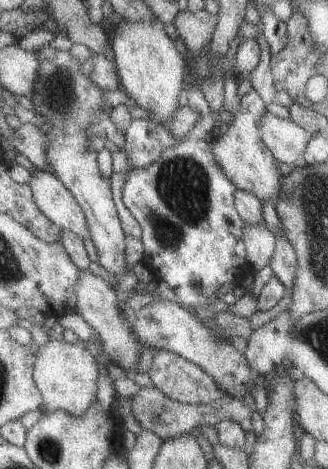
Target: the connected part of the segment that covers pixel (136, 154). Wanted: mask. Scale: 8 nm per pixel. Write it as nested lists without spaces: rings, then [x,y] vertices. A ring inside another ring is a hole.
[[[134,119],[125,136],[123,148],[129,156],[130,170],[153,164],[167,148],[180,142],[167,125],[154,119]]]

